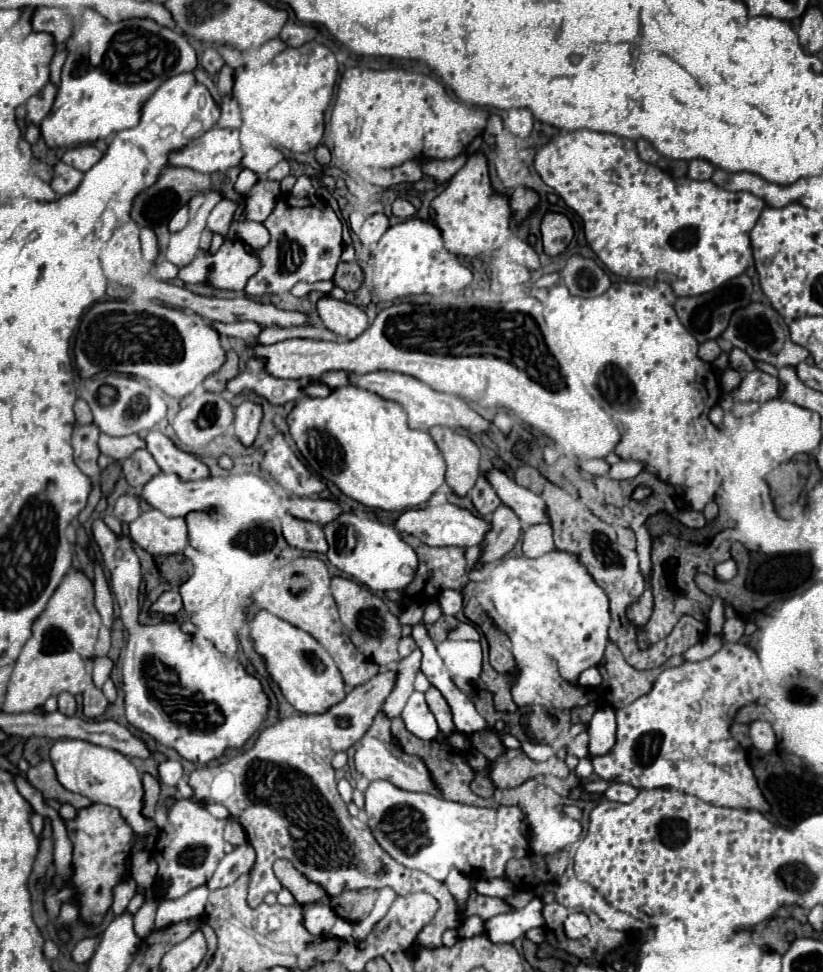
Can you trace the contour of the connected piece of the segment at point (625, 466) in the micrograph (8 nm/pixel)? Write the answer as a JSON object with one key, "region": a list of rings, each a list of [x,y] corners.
{"region":[[[622,460],[622,462],[618,462],[618,464],[612,466],[610,476],[616,478],[616,480],[622,480],[622,478],[636,478],[642,470],[644,470],[644,464],[640,464],[638,460]]]}

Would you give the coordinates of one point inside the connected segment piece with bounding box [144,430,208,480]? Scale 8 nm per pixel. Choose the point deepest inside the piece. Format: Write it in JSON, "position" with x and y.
{"position":[170,459]}

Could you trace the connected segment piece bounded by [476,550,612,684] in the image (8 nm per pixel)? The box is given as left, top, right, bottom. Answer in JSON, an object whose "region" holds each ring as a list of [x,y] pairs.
{"region":[[[554,550],[552,554],[546,554],[544,558],[536,558],[536,560],[526,556],[506,558],[492,570],[490,578],[480,584],[476,592],[476,600],[498,628],[518,632],[524,638],[528,638],[532,644],[542,648],[546,654],[550,654],[558,662],[564,680],[572,684],[578,684],[578,676],[586,668],[598,666],[600,658],[604,656],[608,642],[608,624],[612,620],[608,596],[584,570],[584,566],[578,562],[574,554],[564,554]]]}

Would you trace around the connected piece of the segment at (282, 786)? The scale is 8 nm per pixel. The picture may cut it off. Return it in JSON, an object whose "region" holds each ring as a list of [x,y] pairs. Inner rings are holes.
{"region":[[[394,672],[376,674],[366,684],[350,688],[342,702],[338,702],[336,706],[328,708],[322,714],[302,714],[302,716],[280,720],[280,722],[276,722],[270,728],[264,728],[250,750],[226,760],[220,766],[194,770],[190,774],[190,778],[188,778],[188,786],[194,792],[192,794],[192,802],[196,802],[196,804],[204,802],[204,804],[219,803],[226,805],[226,808],[232,814],[232,818],[242,824],[242,828],[246,832],[246,840],[256,850],[256,864],[254,864],[254,868],[250,872],[250,890],[248,890],[248,904],[250,906],[258,906],[268,892],[278,894],[282,890],[282,884],[274,876],[272,864],[278,858],[286,858],[286,860],[290,860],[294,864],[294,868],[298,872],[302,872],[302,876],[306,880],[314,882],[314,884],[320,884],[324,888],[324,892],[330,894],[330,896],[338,896],[338,894],[342,894],[346,890],[362,890],[362,888],[380,890],[384,886],[392,888],[394,892],[414,892],[414,890],[430,892],[434,898],[438,898],[440,910],[438,910],[436,918],[418,934],[416,942],[424,942],[424,946],[440,946],[442,944],[442,932],[448,930],[448,928],[458,928],[464,918],[476,914],[482,920],[488,920],[494,914],[510,912],[512,908],[506,902],[502,902],[500,898],[480,896],[480,894],[472,892],[470,898],[468,898],[466,912],[460,912],[456,908],[456,900],[452,898],[452,894],[448,892],[448,888],[444,884],[436,882],[434,878],[426,876],[420,870],[408,870],[406,866],[400,866],[388,852],[384,852],[378,846],[378,842],[372,838],[372,832],[368,830],[368,826],[362,820],[350,816],[344,800],[340,798],[340,794],[336,790],[334,768],[330,764],[336,752],[348,750],[350,746],[354,746],[364,736],[364,730],[368,730],[368,726],[372,724],[372,718],[378,714],[378,710],[382,710],[384,700],[392,692],[394,678],[396,678]],[[338,718],[346,718],[348,726],[340,726]],[[222,770],[230,770],[230,772],[234,772],[238,776],[238,790],[236,790],[236,794],[234,794],[234,791],[237,786],[234,786],[234,784],[230,789],[210,789],[214,776],[218,772],[222,772]]]}

